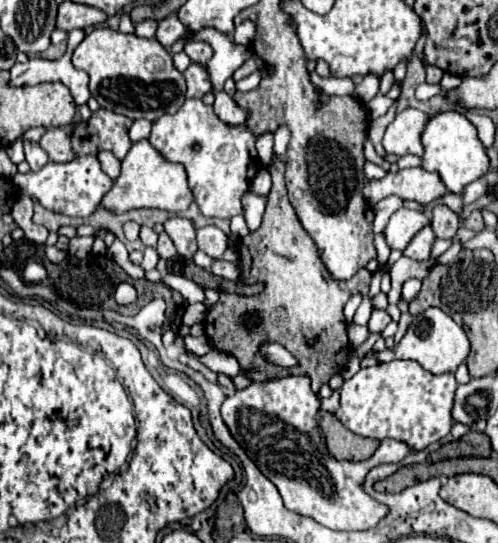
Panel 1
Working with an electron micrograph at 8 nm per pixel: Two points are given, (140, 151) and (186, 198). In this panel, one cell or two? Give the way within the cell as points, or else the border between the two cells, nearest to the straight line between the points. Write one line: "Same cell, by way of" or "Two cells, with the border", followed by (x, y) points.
Same cell, by way of (155, 182), (187, 197)

